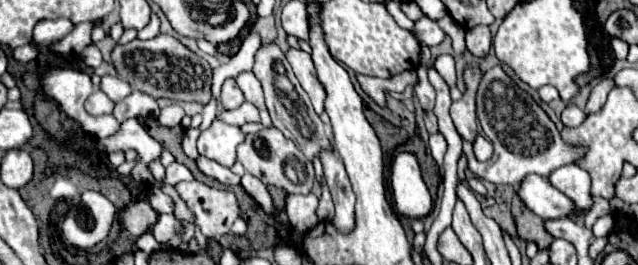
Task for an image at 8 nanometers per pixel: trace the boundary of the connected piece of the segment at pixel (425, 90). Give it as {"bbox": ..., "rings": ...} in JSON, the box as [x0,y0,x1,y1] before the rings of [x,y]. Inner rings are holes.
{"bbox":[416,65,434,111],"rings":[[[420,65],[416,69],[418,73],[418,85],[416,85],[416,97],[420,101],[420,107],[424,111],[432,111],[434,109],[434,89],[428,83],[428,67]]]}

